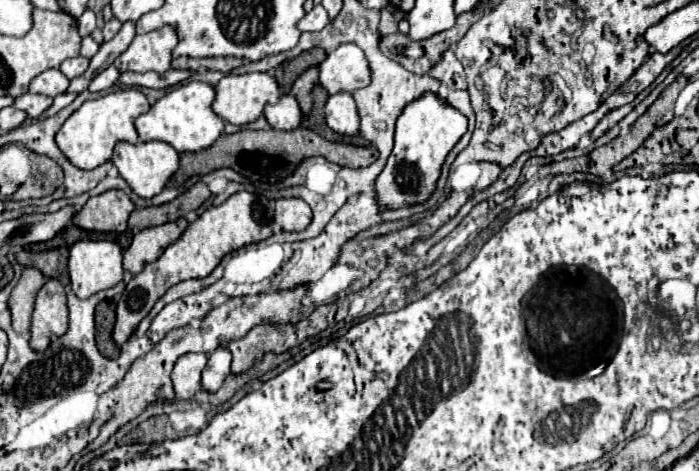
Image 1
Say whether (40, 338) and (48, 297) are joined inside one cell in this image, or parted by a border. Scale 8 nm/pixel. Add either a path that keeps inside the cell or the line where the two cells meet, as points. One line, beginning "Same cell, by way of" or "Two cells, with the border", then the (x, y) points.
Same cell, by way of (37, 318)

